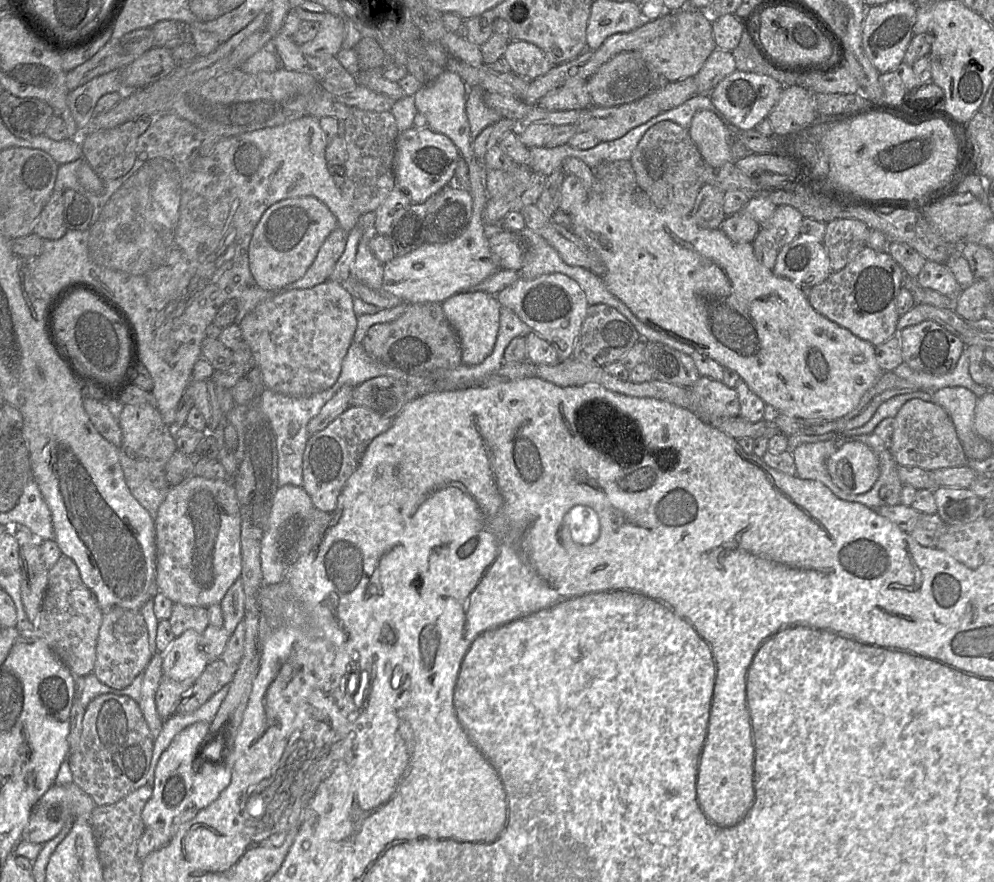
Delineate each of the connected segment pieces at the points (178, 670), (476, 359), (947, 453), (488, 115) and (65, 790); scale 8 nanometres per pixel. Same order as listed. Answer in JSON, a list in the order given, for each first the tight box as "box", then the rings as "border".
[{"box":[162,630,209,685],"border":[[[186,630],[175,637],[162,654],[163,676],[192,685],[202,674],[209,661],[200,648],[201,634]]]},{"box":[441,291,500,365],"border":[[[482,291],[458,293],[441,303],[442,311],[459,336],[462,363],[478,365],[493,351],[500,322],[500,309],[496,296]]]},{"box":[889,399,968,471],"border":[[[920,399],[907,401],[894,417],[894,432],[889,450],[898,465],[918,467],[926,471],[962,467],[968,461],[948,413],[938,404]]]},{"box":[465,87,502,139],"border":[[[470,87],[466,96],[465,110],[470,126],[472,139],[478,136],[487,126],[499,121],[502,116],[486,106],[480,87]]]},{"box":[21,782,96,844],"border":[[[74,782],[69,785],[53,784],[46,793],[33,805],[27,825],[22,831],[21,840],[44,844],[54,838],[66,822],[90,820],[96,804],[92,798]]]}]

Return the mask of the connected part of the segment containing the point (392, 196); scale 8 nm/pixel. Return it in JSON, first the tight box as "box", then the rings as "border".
{"box":[375,186,412,235],"border":[[[396,186],[375,210],[376,234],[387,235],[392,225],[405,213],[412,202],[404,190]]]}

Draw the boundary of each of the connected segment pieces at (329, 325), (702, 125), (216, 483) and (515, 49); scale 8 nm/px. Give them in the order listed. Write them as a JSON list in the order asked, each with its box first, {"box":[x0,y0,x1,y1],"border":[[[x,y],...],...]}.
[{"box":[239,279,357,397],"border":[[[328,279],[312,288],[290,290],[260,303],[241,320],[239,327],[262,373],[266,389],[290,397],[309,397],[336,383],[342,361],[353,342],[357,317],[352,295],[340,283]]]},{"box":[688,110,733,167],"border":[[[709,110],[697,111],[688,132],[706,164],[720,167],[733,162],[730,131],[715,113]]]},{"box":[155,476,242,608],"border":[[[192,476],[176,486],[169,488],[168,493],[158,508],[155,517],[155,541],[156,541],[156,586],[160,593],[173,602],[187,606],[199,606],[208,608],[213,604],[220,604],[227,590],[241,575],[242,559],[240,546],[241,516],[235,488],[231,479],[211,480],[199,476]]]},{"box":[501,41,555,81],"border":[[[526,41],[508,42],[501,63],[529,81],[546,74],[555,66],[538,46]]]}]

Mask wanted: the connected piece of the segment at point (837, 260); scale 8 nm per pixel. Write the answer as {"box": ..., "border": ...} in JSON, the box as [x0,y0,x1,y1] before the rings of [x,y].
{"box":[823,219,870,272],"border":[[[835,219],[826,224],[823,244],[833,272],[843,269],[867,247],[870,229],[857,219]]]}

